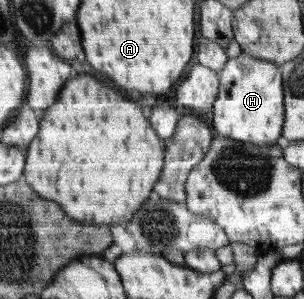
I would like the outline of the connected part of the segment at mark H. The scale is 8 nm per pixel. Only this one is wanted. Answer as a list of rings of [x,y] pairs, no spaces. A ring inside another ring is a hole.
[[[241,52],[237,57],[229,57],[220,71],[220,95],[213,109],[212,125],[218,134],[238,142],[255,143],[260,147],[273,147],[283,141],[286,105],[284,75],[277,63],[255,59],[249,53]]]

